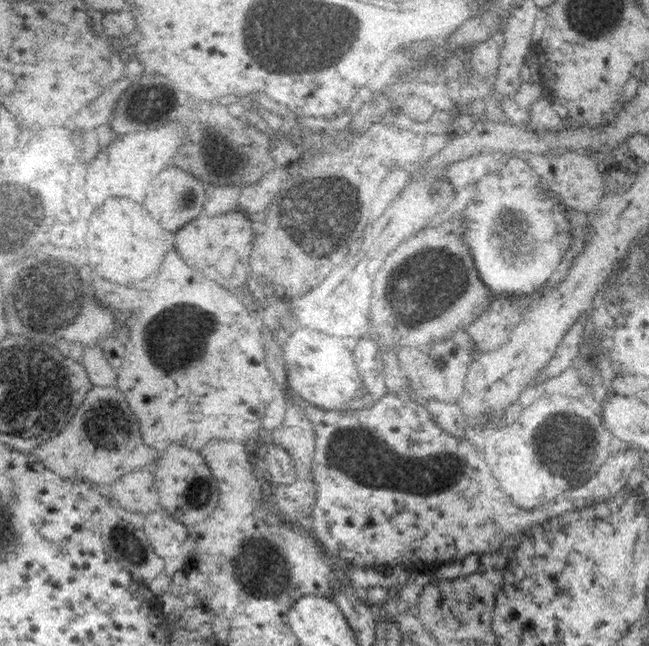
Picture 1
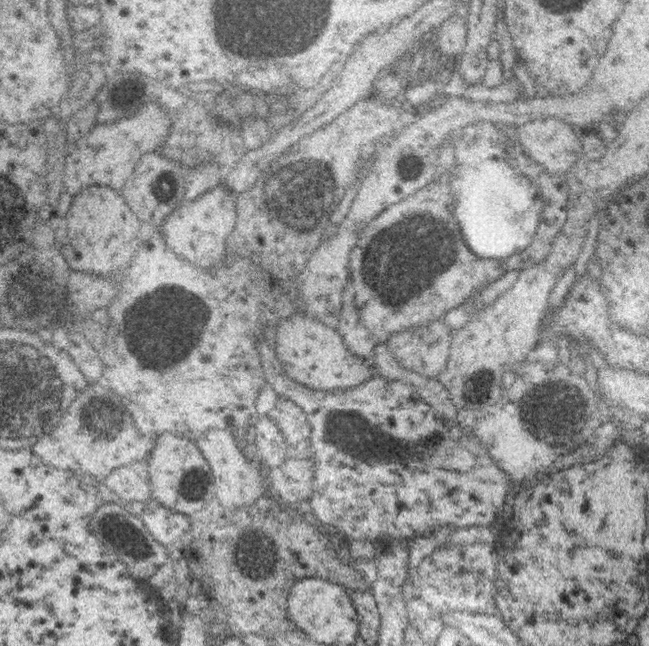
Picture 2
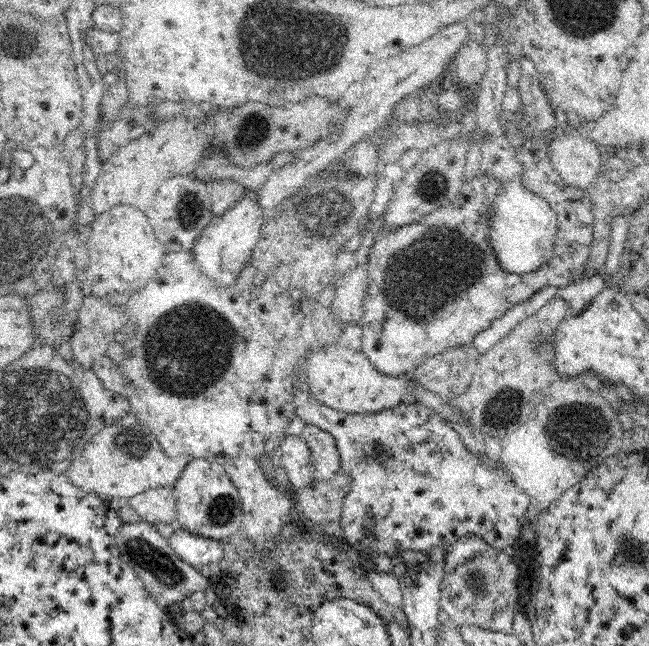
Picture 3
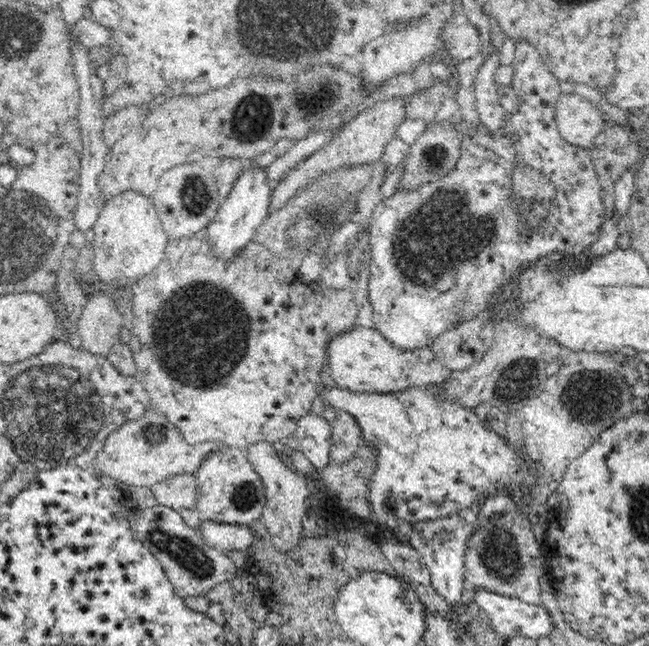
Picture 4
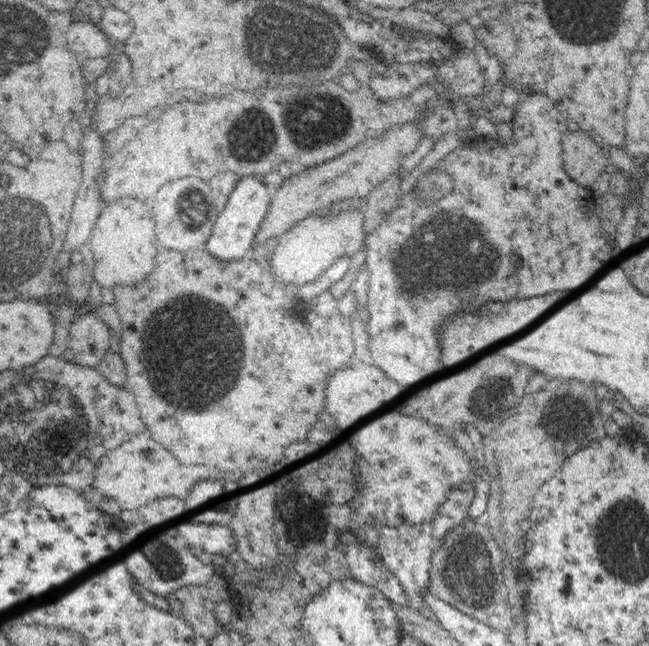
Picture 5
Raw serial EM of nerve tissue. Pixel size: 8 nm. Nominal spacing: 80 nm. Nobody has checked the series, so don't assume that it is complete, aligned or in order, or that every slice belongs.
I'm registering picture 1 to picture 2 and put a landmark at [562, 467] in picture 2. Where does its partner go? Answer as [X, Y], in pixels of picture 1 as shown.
[568, 498]

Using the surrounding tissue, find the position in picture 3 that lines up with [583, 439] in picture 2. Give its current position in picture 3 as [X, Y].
[609, 460]

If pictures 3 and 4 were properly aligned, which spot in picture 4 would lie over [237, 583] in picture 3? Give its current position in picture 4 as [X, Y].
[262, 568]

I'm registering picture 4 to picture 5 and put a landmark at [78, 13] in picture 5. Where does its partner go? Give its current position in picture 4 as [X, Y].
[72, 5]

